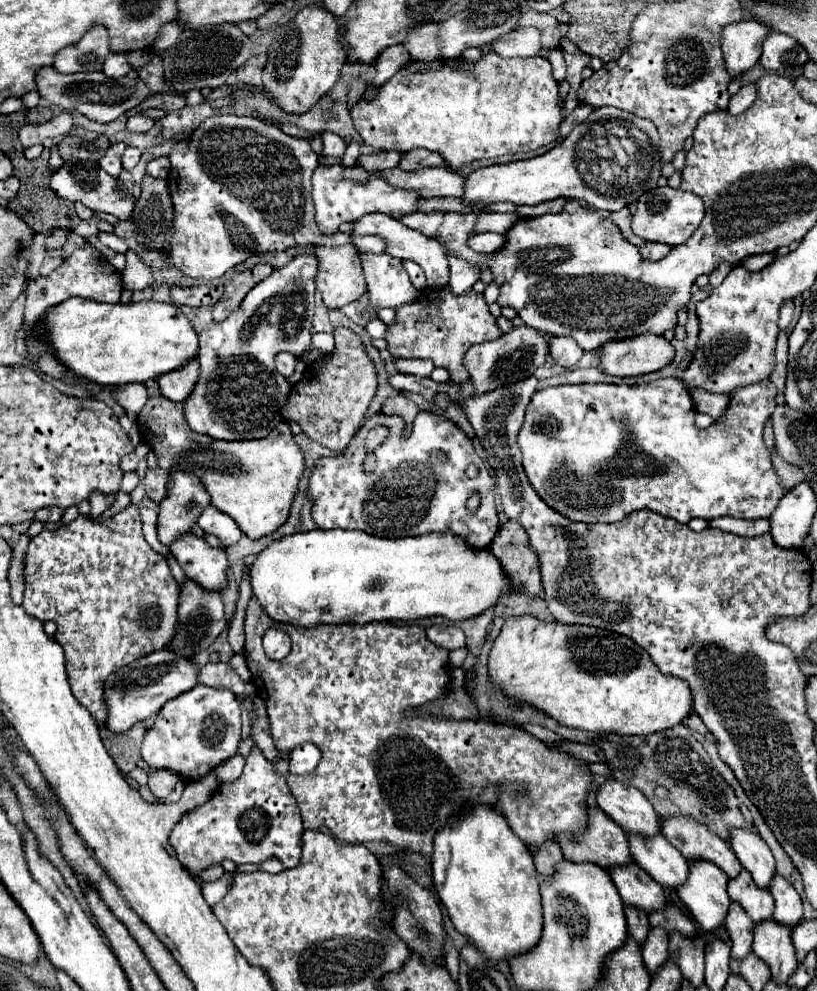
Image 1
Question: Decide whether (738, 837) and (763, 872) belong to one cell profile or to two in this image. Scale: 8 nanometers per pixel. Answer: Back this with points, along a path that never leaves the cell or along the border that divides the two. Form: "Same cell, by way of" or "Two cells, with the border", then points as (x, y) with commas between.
Same cell, by way of (760, 857)

